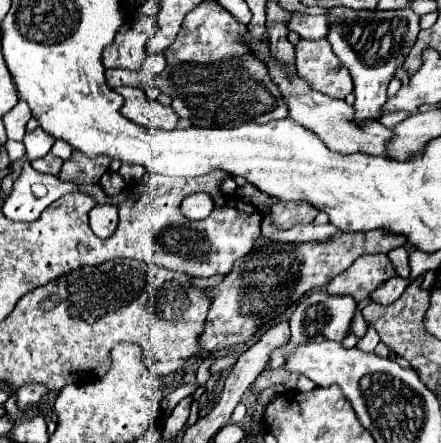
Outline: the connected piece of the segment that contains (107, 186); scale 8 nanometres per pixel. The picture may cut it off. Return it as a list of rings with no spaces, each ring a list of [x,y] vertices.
[[[105,173],[99,181],[99,187],[107,193],[107,195],[119,195],[125,189],[125,181],[121,179],[119,173]]]

